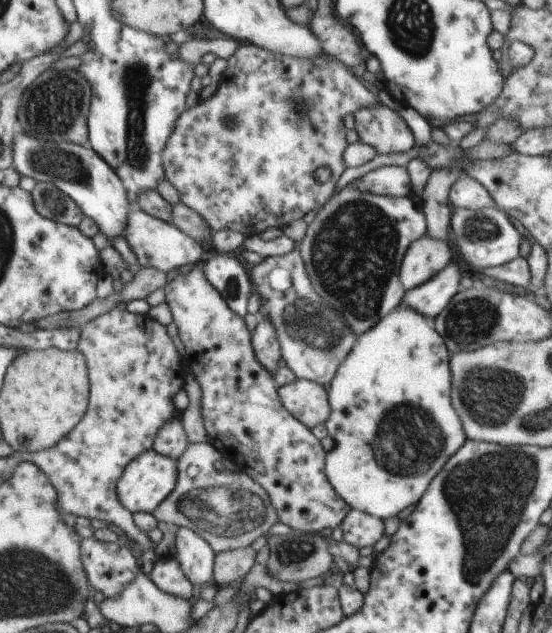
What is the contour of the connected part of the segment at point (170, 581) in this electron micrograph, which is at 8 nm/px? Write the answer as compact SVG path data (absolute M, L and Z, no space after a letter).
M157 559L148 577L167 593L190 600L197 597L197 588L185 577L177 559Z

